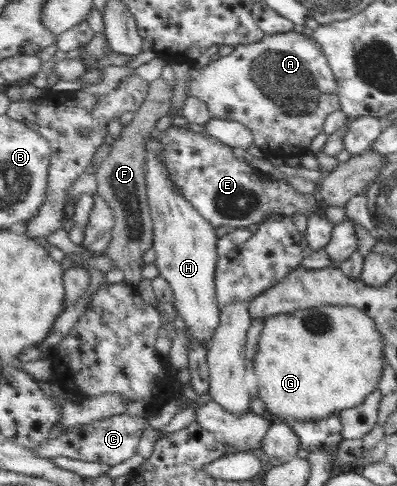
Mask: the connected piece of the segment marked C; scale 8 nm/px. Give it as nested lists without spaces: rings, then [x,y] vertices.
[[[123,413],[91,424],[76,426],[71,431],[67,429],[54,440],[47,440],[41,446],[31,449],[31,452],[35,453],[35,456],[39,456],[41,460],[55,461],[57,456],[65,456],[71,460],[99,462],[112,467],[138,454],[137,446],[141,442],[141,436],[143,436],[146,426],[146,416],[131,416]]]

